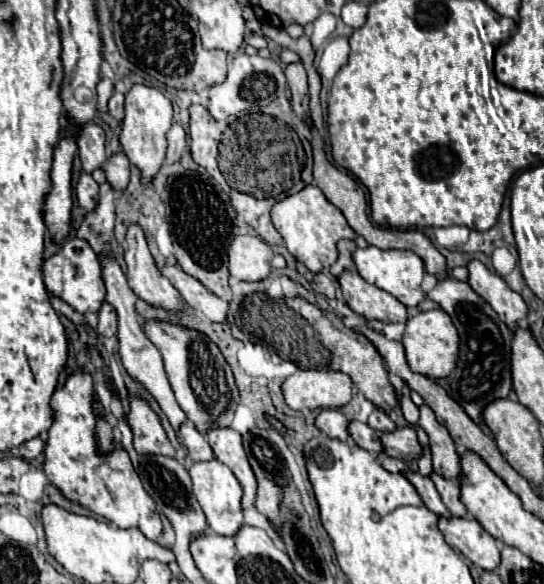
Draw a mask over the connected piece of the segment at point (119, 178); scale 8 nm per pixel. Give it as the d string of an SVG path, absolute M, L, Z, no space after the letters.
M118 152L114 154L106 166L104 166L104 172L106 172L106 182L110 184L110 188L114 192L122 192L126 190L128 182L130 182L130 162L126 158L124 152Z

